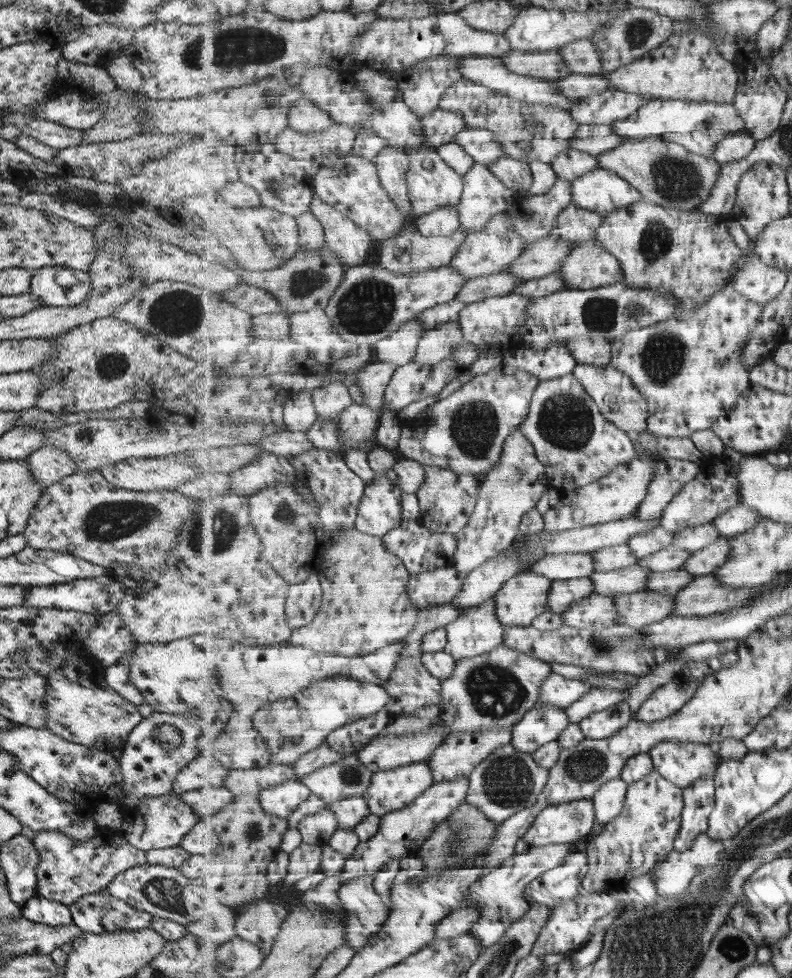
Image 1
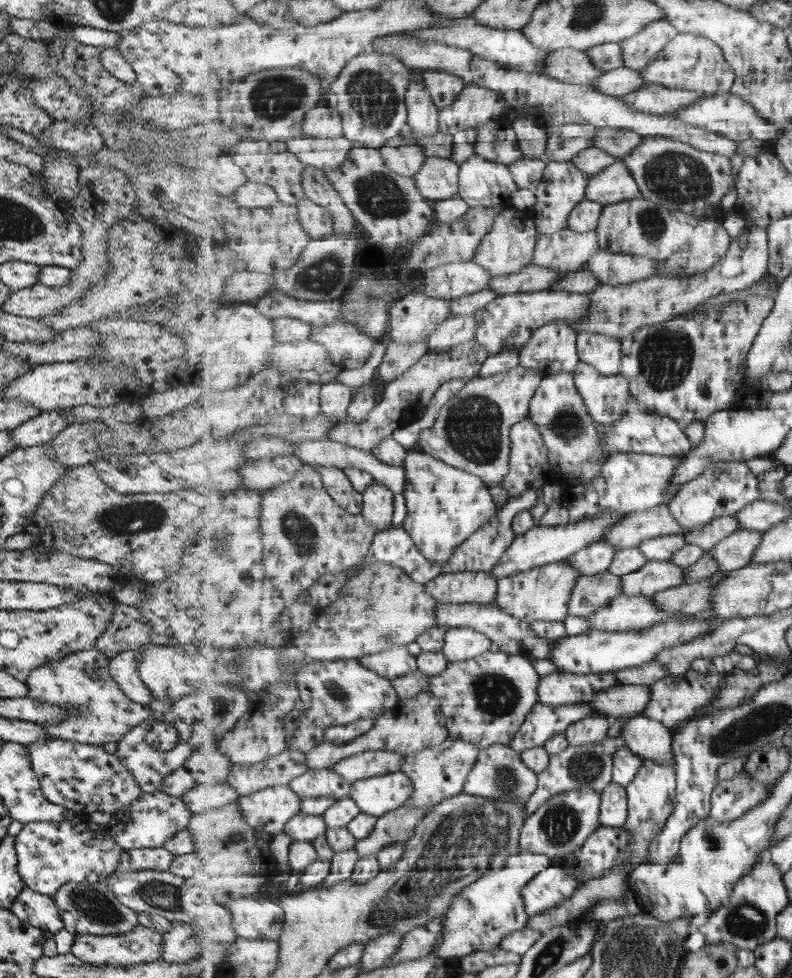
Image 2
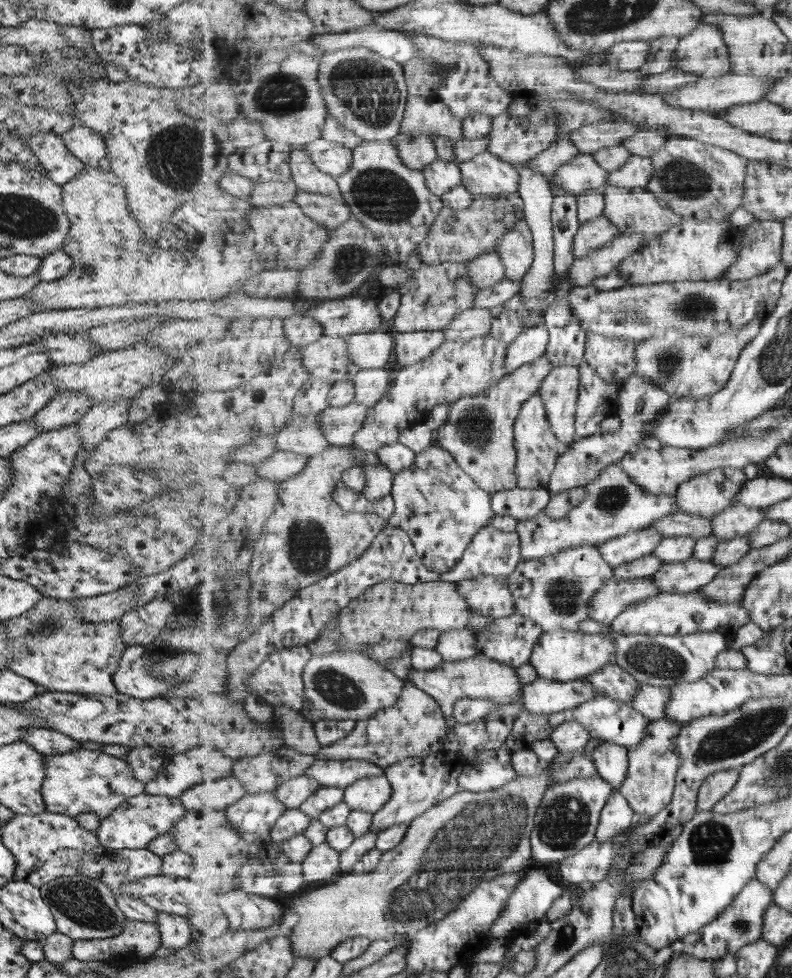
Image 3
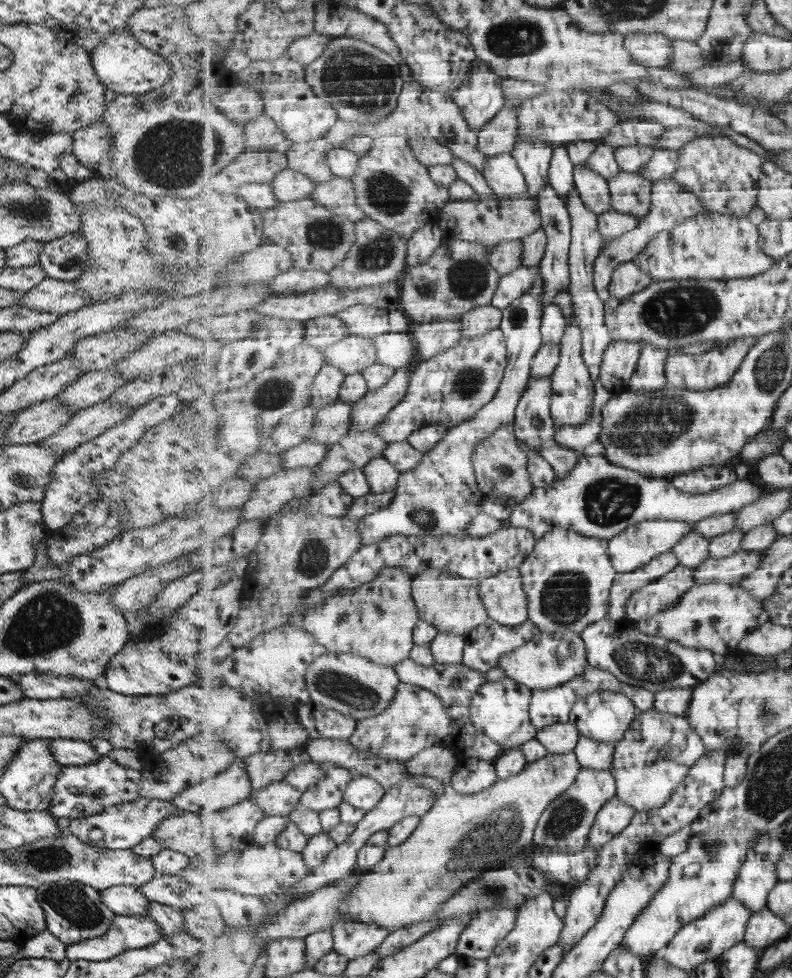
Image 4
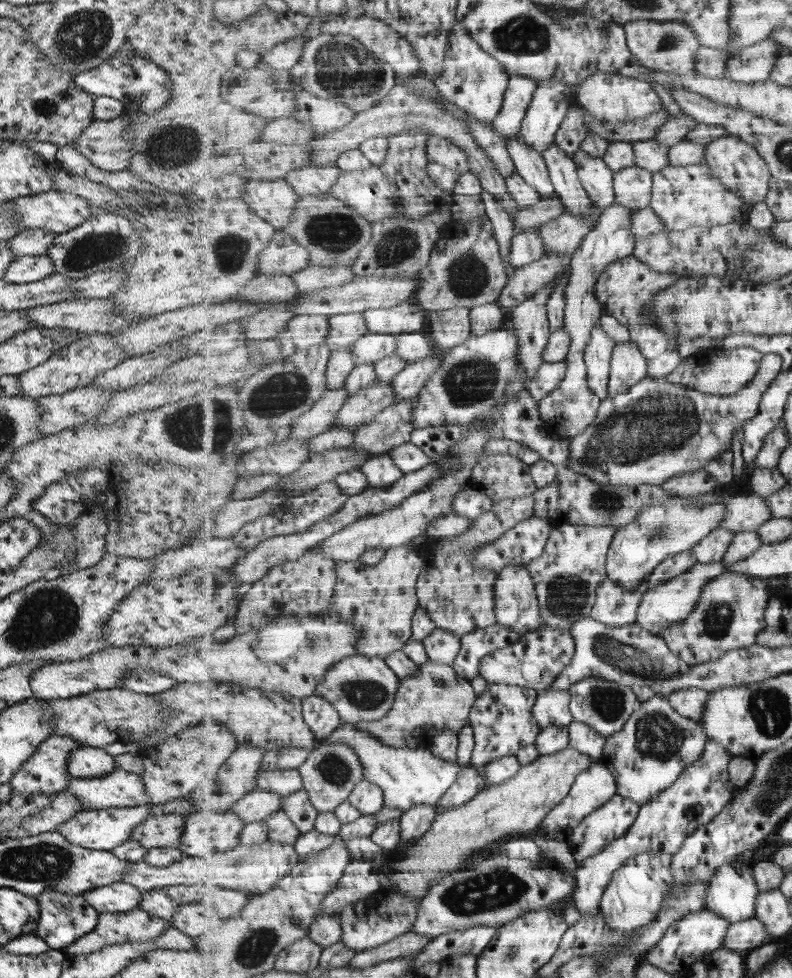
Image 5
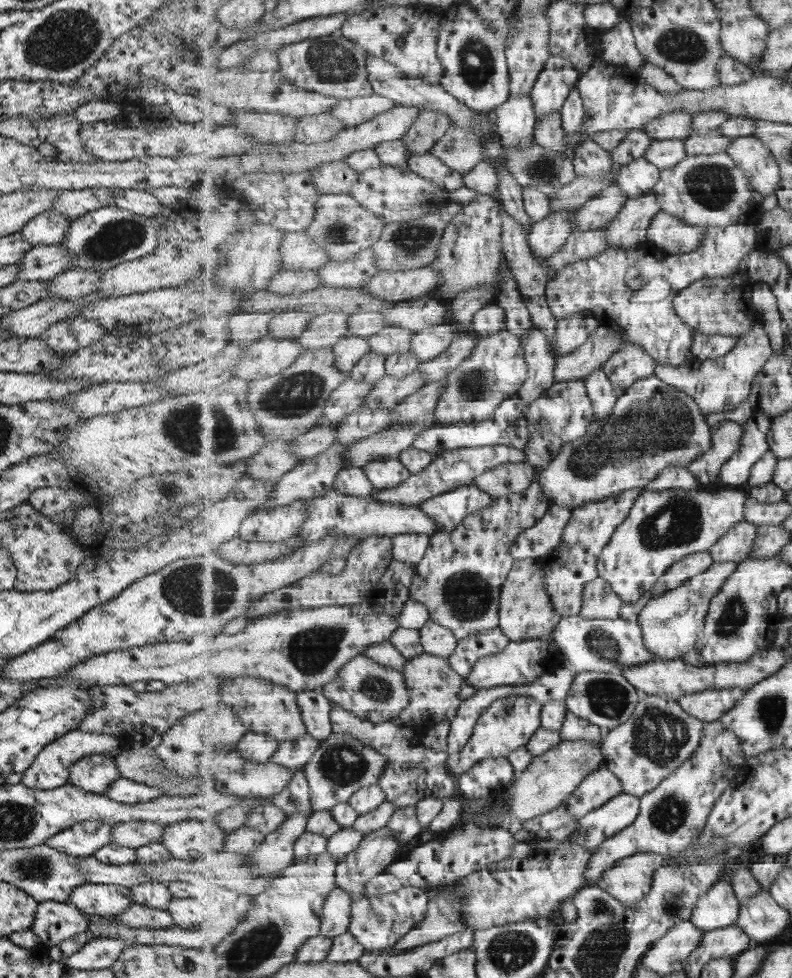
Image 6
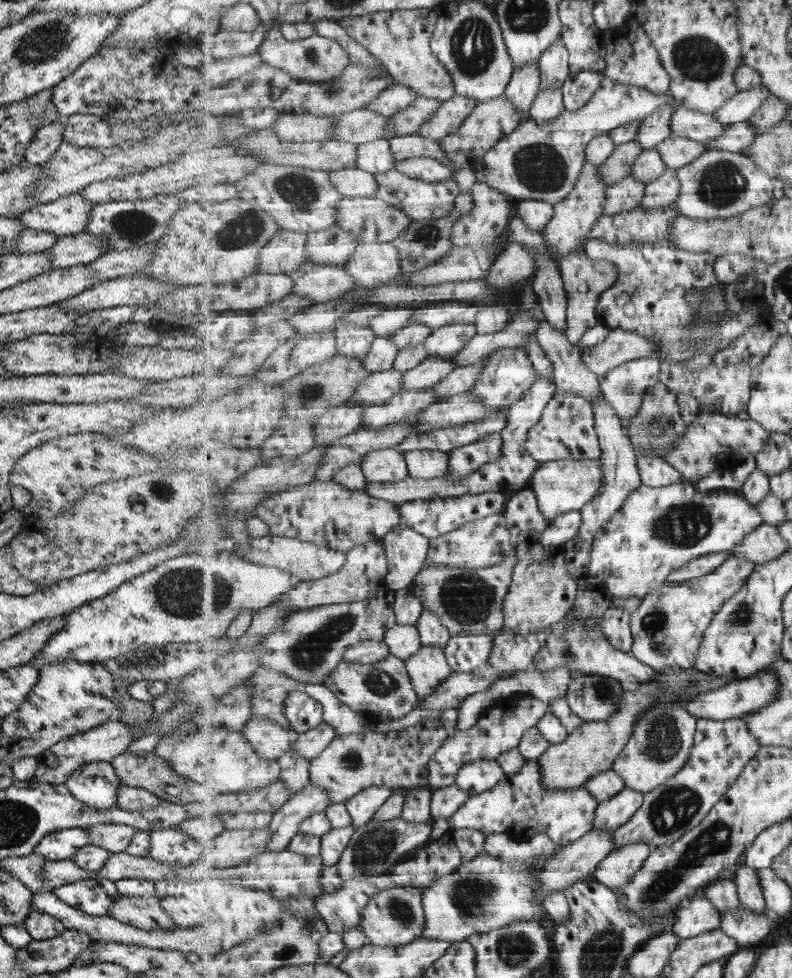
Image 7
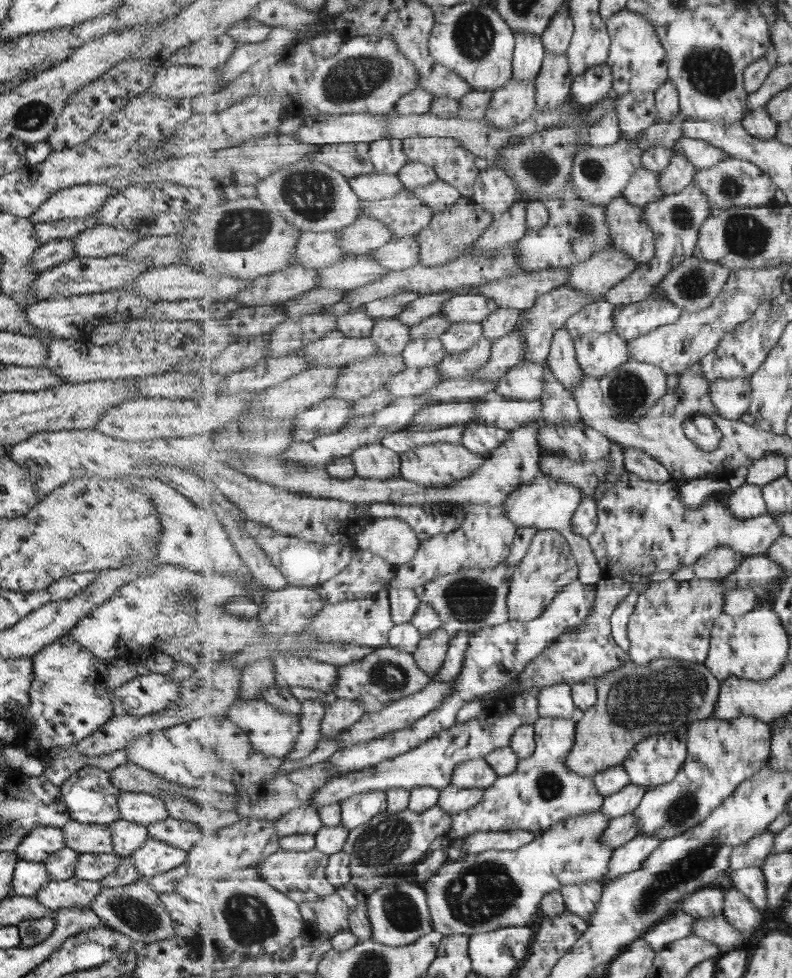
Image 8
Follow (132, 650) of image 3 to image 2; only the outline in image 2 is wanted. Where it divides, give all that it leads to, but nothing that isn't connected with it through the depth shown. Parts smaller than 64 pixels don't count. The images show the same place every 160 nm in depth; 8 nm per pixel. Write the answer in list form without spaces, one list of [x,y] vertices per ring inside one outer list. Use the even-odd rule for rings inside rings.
[[[119,651],[115,656],[110,657],[107,672],[109,672],[109,678],[131,702],[146,706],[153,696],[137,676],[137,662],[138,654],[135,651]]]

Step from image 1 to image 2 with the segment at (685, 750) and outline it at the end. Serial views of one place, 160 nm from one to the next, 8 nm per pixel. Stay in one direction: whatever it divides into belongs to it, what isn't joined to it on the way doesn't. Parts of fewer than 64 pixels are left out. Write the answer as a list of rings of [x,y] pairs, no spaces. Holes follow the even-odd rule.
[[[645,714],[628,717],[620,730],[620,736],[626,738],[629,749],[644,759],[656,760],[659,764],[676,768],[673,735],[668,726],[651,720]]]

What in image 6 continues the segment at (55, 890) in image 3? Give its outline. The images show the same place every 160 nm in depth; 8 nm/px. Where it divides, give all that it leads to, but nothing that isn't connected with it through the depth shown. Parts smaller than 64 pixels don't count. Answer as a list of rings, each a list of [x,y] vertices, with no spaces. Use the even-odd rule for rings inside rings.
[[[53,900],[37,903],[30,931],[40,940],[40,948],[55,946],[62,940],[87,931],[83,912],[69,902]]]

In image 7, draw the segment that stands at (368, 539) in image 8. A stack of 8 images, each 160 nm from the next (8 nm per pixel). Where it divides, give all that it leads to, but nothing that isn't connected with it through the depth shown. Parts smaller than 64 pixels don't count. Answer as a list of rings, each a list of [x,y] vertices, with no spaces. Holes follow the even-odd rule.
[[[403,524],[380,542],[389,562],[386,585],[394,591],[408,589],[426,566],[431,540]]]

